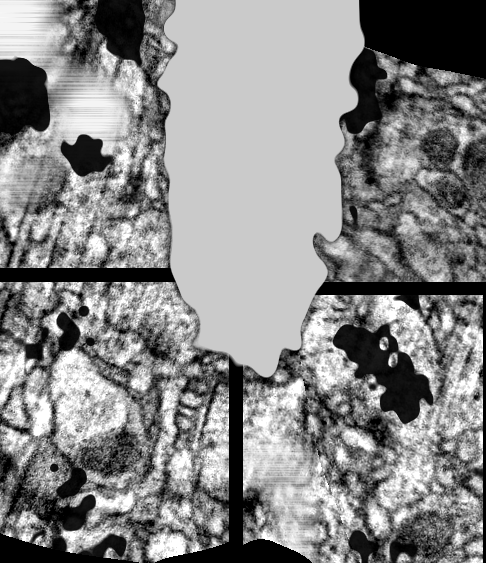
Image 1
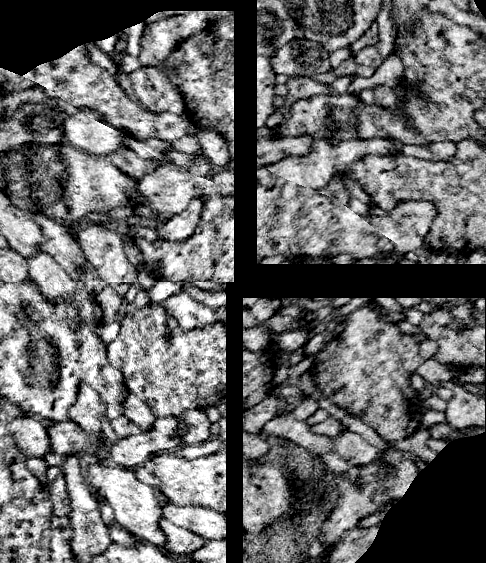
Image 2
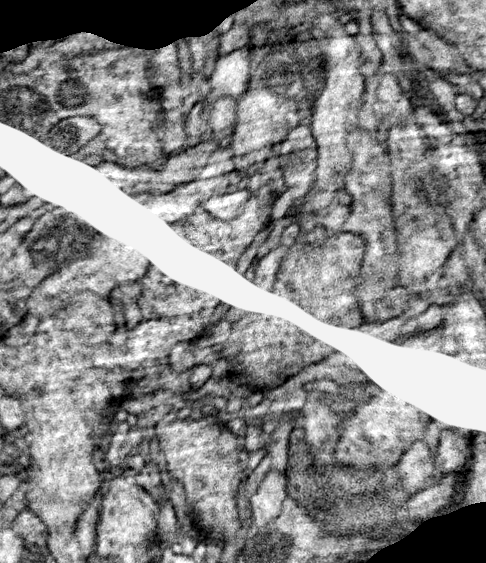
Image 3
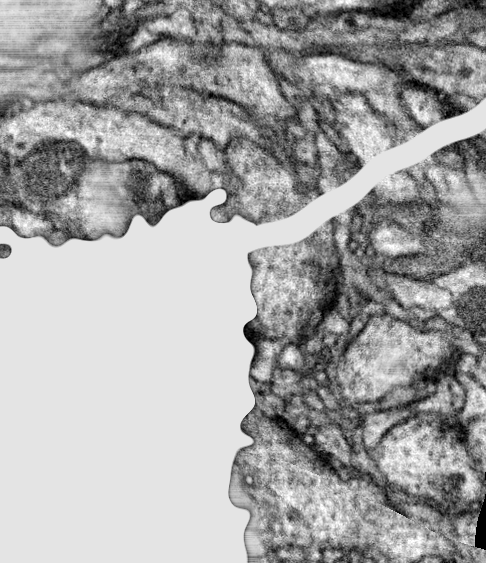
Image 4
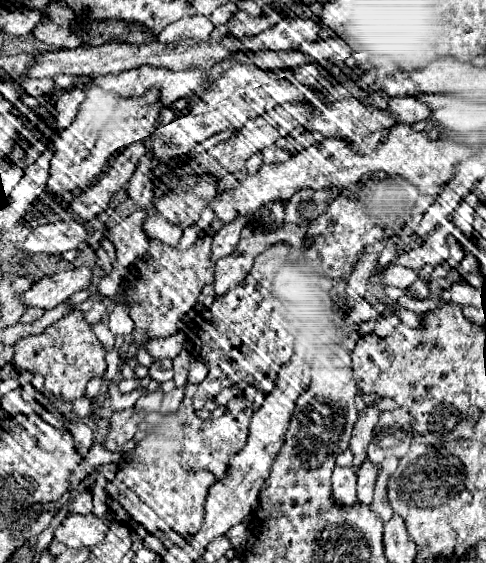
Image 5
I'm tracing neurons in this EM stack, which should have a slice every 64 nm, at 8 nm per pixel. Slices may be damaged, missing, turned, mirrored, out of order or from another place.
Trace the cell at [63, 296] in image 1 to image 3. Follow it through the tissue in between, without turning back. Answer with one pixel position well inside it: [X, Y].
[394, 306]

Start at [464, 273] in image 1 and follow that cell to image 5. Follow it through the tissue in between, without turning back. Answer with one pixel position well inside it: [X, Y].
[343, 481]

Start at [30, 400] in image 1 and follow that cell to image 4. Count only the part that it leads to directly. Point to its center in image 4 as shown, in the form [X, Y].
[451, 186]

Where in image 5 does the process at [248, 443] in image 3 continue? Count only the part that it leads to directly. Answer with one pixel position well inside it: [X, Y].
[93, 310]

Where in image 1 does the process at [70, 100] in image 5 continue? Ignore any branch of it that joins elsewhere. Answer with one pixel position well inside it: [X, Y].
[15, 414]

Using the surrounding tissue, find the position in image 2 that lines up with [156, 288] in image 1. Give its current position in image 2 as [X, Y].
[161, 368]

